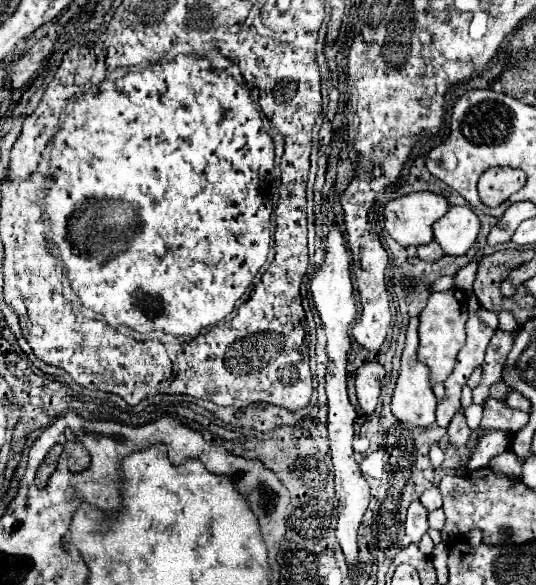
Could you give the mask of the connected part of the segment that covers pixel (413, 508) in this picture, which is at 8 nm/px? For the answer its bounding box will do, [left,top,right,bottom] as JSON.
[406,500,428,544]

